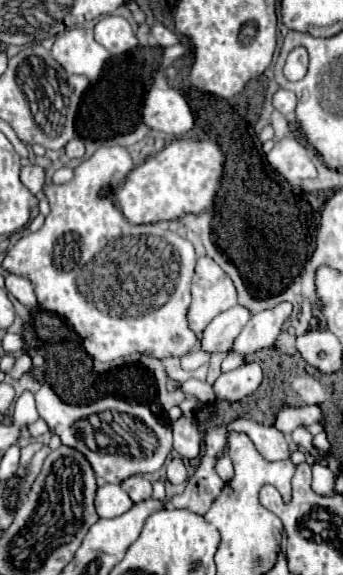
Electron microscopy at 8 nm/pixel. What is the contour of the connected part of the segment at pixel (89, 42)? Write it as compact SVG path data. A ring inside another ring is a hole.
M71 29L57 35L51 55L67 73L83 75L93 83L99 79L107 59L115 56L95 41L93 29Z

